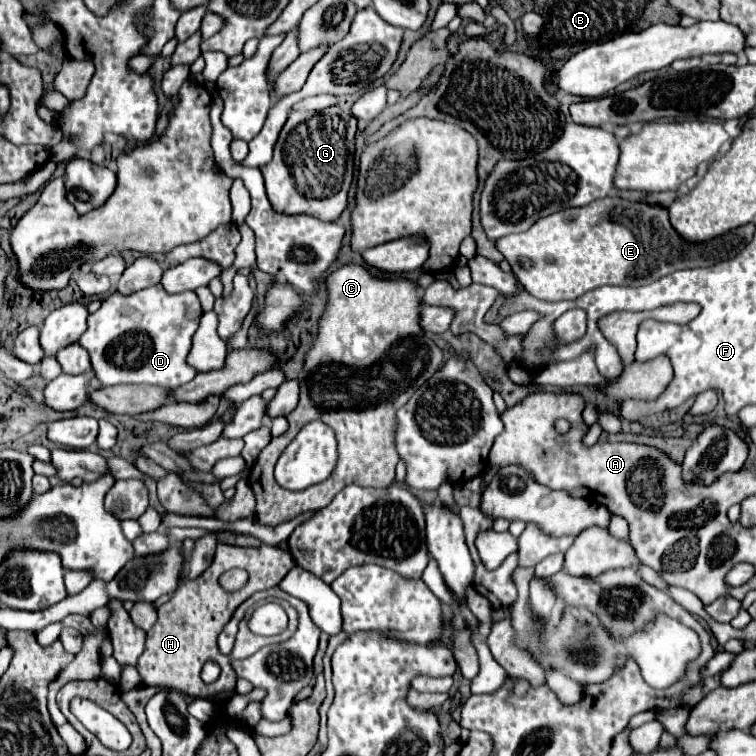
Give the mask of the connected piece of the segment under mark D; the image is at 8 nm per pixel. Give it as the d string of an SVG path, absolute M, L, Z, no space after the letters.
M161 284L151 288L139 290L131 296L123 296L121 292L113 292L107 296L97 312L89 316L89 328L79 338L79 344L89 352L91 366L95 376L103 386L117 386L117 384L159 384L165 388L179 388L195 378L195 370L187 366L185 358L191 350L193 334L197 332L201 306L195 292L179 292L169 294L163 292Z

